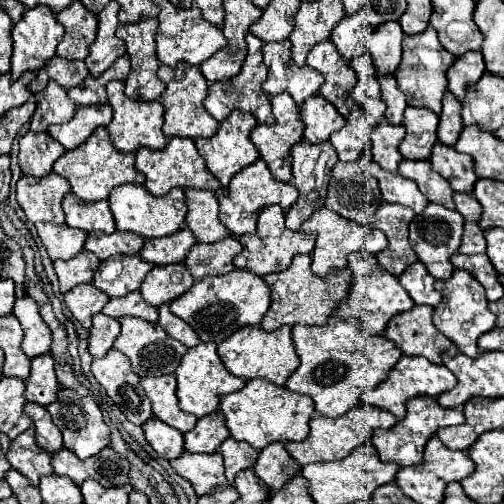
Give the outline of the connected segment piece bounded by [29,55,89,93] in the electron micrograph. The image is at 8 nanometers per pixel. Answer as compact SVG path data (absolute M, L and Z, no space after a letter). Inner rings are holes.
M55 55L55 57L51 57L47 61L47 65L43 65L37 71L37 77L29 83L29 89L33 93L43 91L43 87L51 79L55 79L61 87L71 89L71 87L79 85L81 81L85 81L87 75L89 75L89 71L87 71L87 67L85 67L83 61L79 61L79 59L63 59L63 57Z

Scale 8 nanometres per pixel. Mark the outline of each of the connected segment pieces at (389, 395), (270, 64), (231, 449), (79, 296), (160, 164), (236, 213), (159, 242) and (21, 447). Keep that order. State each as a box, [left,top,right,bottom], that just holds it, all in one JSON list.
[[363,355,457,419],[263,41,323,105],[219,437,259,485],[63,285,109,329],[135,137,221,197],[215,159,297,237],[139,227,195,265],[7,427,51,485]]

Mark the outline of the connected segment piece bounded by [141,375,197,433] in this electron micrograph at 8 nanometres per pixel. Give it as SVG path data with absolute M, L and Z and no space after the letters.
M175 375L145 377L145 379L141 379L141 385L143 385L147 397L151 399L153 415L157 419L161 419L163 423L179 429L181 433L189 431L195 425L197 417L181 411L179 405L177 405L177 395L175 395L177 381L175 381Z

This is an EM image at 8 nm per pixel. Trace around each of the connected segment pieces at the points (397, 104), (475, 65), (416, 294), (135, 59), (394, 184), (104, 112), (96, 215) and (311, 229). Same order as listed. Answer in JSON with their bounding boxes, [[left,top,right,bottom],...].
[[379,77,407,125],[447,53,485,101],[399,261,441,307],[117,19,165,101],[369,161,427,215],[47,103,113,149],[63,191,115,233],[301,207,387,277]]

